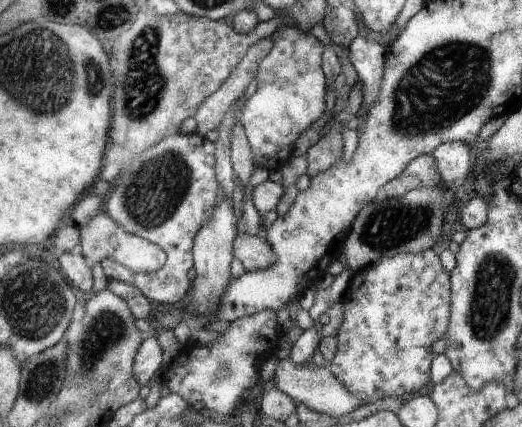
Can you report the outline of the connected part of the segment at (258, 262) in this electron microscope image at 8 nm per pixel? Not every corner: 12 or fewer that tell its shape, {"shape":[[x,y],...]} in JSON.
{"shape":[[238,233],[234,254],[246,273],[262,271],[276,257],[262,234]]}

